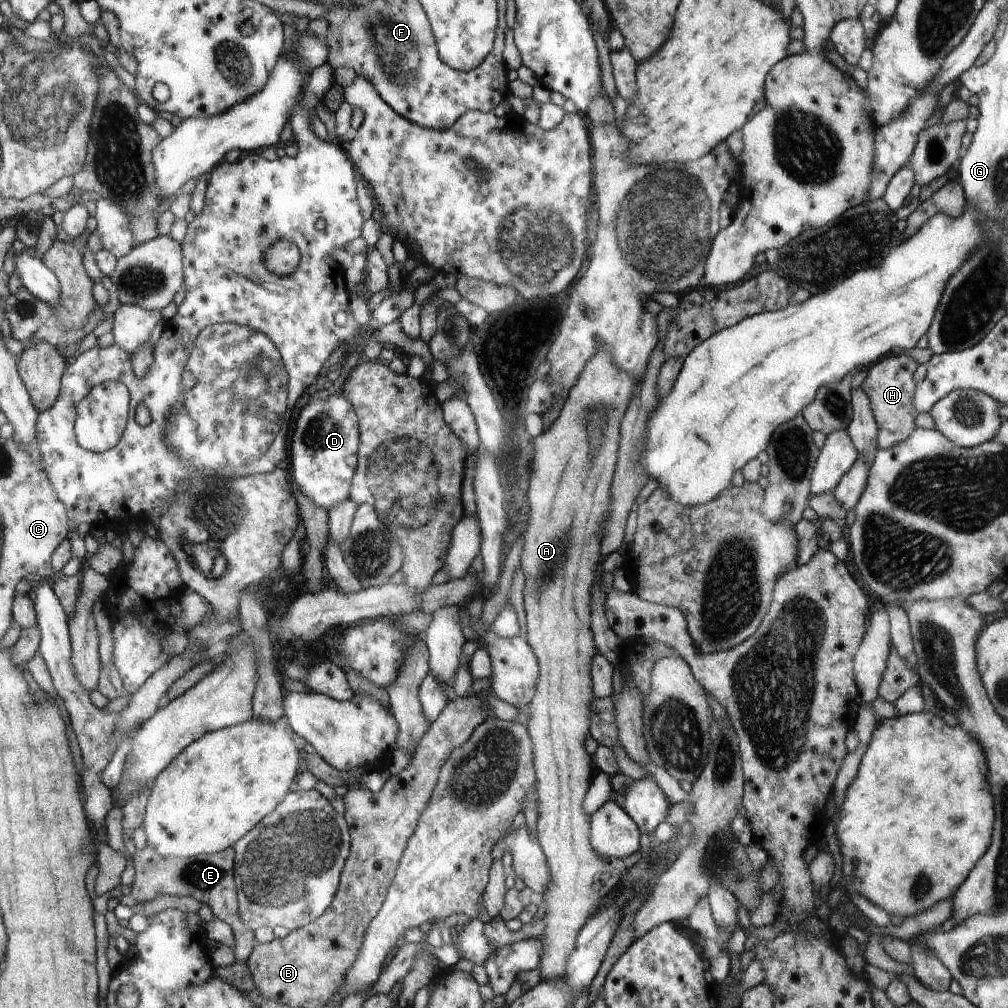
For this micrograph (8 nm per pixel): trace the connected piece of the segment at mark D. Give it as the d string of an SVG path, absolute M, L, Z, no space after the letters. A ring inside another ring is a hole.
M335 394L328 400L310 400L302 409L292 436L289 467L293 482L328 512L336 503L349 497L359 442L358 420L347 397Z

